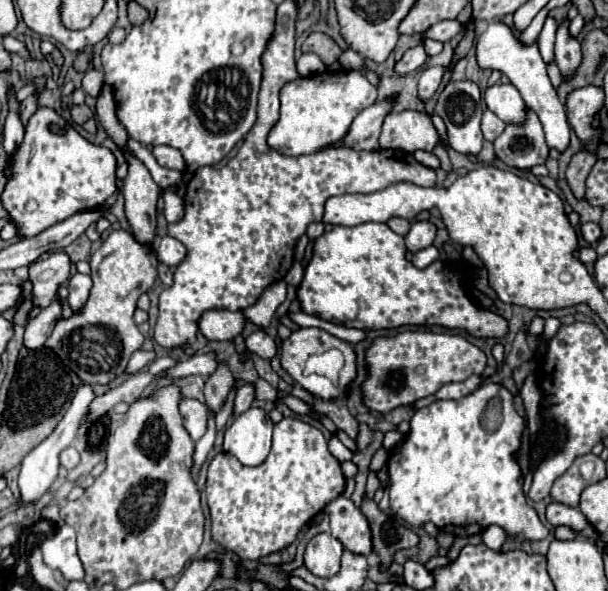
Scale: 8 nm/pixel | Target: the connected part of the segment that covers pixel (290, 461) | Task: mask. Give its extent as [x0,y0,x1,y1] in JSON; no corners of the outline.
[205,417,345,561]

